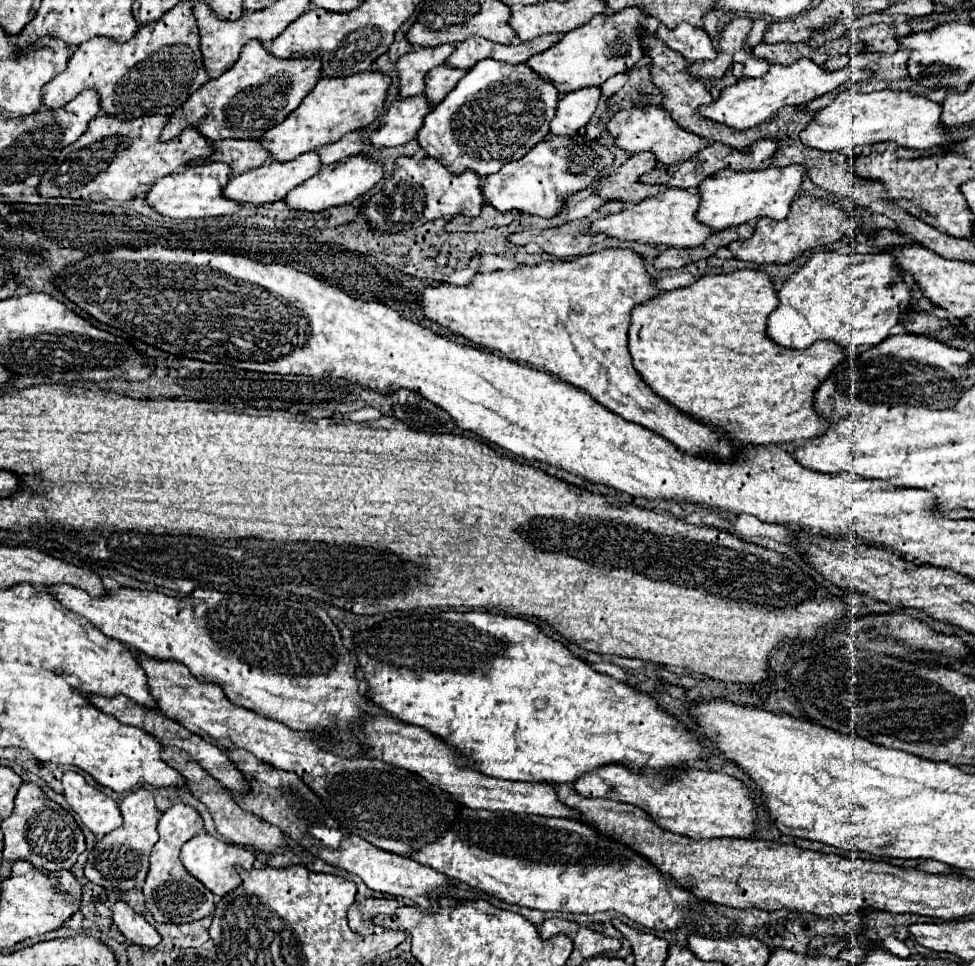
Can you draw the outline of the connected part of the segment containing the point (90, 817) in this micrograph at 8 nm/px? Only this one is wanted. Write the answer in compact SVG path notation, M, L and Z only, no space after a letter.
M67 771L63 775L63 789L67 803L81 817L83 825L91 833L95 833L95 837L103 837L123 825L123 817L119 813L117 803L99 789L91 787L83 779L83 775Z

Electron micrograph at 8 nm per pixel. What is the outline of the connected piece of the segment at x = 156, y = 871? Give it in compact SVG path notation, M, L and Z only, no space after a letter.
M177 803L161 815L157 831L159 831L159 841L151 851L151 869L143 885L147 911L159 923L191 923L211 915L211 911L215 909L213 893L201 881L189 875L183 863L179 861L179 851L183 843L187 843L193 835L203 831L203 819L193 807L185 803Z

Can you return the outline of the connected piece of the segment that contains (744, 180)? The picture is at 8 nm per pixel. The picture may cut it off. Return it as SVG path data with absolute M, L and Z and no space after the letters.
M789 165L789 167L773 167L763 171L717 171L701 181L697 187L699 193L699 209L695 213L697 221L707 225L711 231L723 231L729 227L737 227L741 223L751 223L761 217L769 217L775 221L783 221L789 215L789 205L795 199L801 179L805 177L805 167Z

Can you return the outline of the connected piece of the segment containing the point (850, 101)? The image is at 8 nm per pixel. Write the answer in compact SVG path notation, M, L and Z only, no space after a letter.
M851 89L841 91L835 101L817 111L809 127L799 135L801 143L821 151L849 151L863 145L893 141L907 149L931 149L941 145L949 131L939 123L941 105L927 97L913 95L909 91L879 91L879 93L857 93Z

